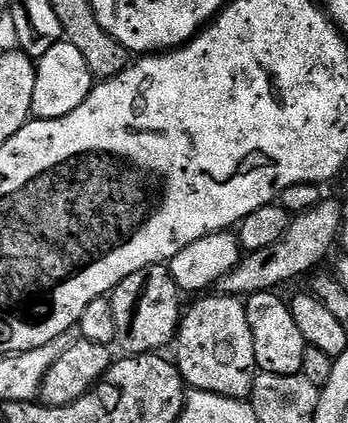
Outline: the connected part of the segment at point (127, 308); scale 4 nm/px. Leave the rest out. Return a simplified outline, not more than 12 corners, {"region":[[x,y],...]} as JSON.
{"region":[[166,264],[109,294],[124,354],[174,342],[185,305]]}

